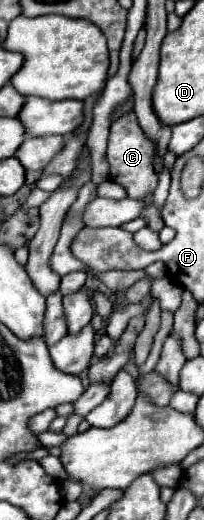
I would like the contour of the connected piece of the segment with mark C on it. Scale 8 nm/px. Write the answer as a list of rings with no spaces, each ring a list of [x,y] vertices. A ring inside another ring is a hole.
[[[133,111],[123,115],[121,119],[117,119],[111,125],[111,133],[109,133],[109,145],[107,145],[107,161],[109,161],[109,167],[111,167],[109,169],[109,179],[123,185],[131,199],[145,199],[145,197],[153,195],[153,191],[157,187],[157,181],[159,181],[159,177],[153,171],[155,151],[157,151],[157,143],[151,141],[143,133],[143,129],[139,127]]]

